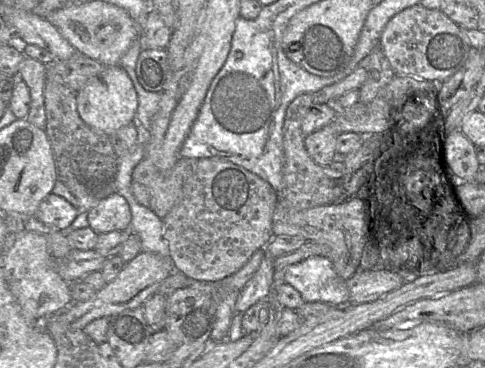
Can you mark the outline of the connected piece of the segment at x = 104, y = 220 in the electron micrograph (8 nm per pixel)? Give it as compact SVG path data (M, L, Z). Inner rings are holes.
M113 192L88 211L89 227L98 234L130 229L132 214L127 200Z

